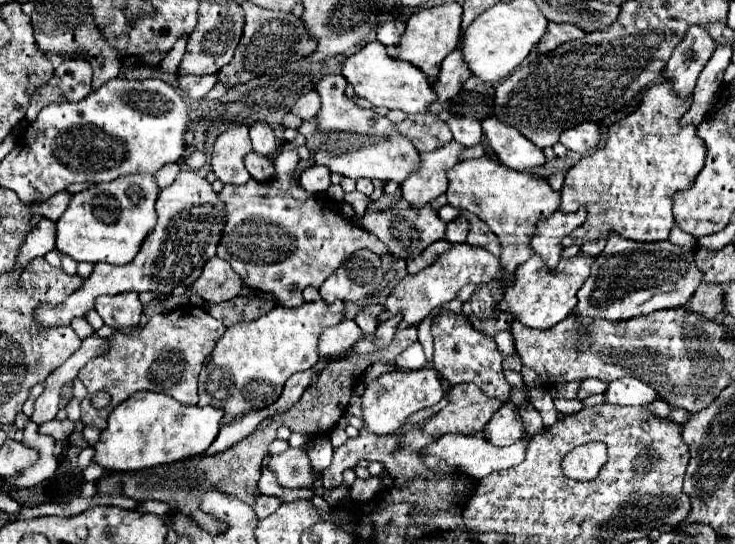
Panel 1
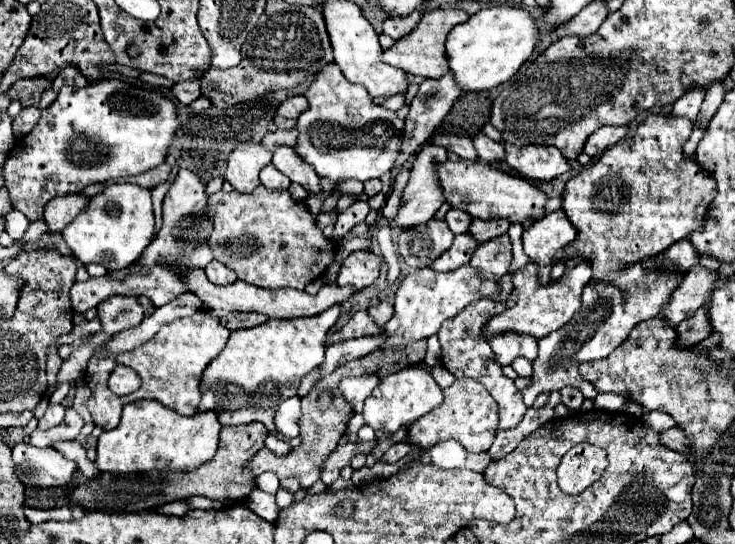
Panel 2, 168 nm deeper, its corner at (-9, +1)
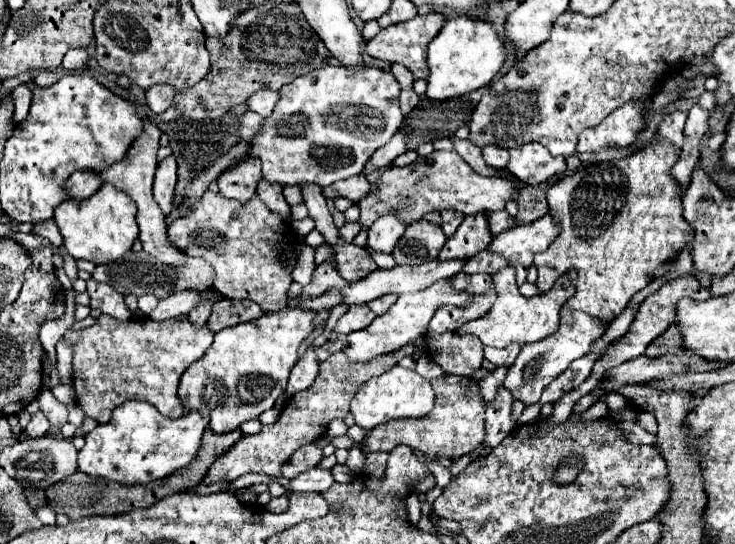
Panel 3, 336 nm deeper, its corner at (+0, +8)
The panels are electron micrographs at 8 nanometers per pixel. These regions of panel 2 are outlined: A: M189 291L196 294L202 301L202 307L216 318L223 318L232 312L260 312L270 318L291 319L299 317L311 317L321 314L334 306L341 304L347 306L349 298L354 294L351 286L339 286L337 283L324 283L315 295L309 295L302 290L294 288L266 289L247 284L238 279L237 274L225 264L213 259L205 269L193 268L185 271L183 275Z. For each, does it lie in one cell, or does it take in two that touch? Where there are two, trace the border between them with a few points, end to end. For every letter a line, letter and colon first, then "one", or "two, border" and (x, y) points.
A: two, border (204, 269), (206, 277), (217, 285), (223, 286), (237, 279)

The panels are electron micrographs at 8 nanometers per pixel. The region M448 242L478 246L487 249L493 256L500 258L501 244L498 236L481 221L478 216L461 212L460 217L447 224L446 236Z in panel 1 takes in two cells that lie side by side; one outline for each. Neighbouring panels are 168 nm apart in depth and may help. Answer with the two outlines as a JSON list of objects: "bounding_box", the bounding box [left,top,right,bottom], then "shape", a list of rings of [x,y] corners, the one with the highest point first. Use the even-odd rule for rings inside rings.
[{"bounding_box":[461,211,500,258],"shape":[[[462,211],[461,214],[466,216],[469,222],[469,233],[466,238],[467,245],[487,249],[493,256],[500,258],[500,240],[490,227],[488,227],[488,224],[481,221],[478,216],[473,216],[471,213]]]},{"bounding_box":[445,214,469,244],"shape":[[[462,214],[451,223],[447,224],[447,231],[445,238],[448,242],[453,244],[464,244],[469,233],[469,222],[466,216]]]}]

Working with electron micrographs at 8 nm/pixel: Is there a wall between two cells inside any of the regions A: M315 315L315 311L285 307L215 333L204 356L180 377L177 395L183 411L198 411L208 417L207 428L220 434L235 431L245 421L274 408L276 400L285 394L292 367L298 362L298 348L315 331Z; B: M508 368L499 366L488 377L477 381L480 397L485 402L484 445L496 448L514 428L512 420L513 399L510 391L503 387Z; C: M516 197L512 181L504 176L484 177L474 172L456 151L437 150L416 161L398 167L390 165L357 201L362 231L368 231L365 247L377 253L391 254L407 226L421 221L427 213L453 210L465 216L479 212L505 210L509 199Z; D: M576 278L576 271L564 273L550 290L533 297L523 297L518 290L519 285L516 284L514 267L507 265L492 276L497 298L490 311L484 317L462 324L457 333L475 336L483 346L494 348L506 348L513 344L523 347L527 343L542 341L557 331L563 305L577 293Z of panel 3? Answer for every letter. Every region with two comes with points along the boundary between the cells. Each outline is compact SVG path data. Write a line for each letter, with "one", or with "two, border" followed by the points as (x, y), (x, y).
A: one
B: two, border (502, 386), (496, 391), (496, 396), (485, 403)
C: two, border (407, 225), (393, 212), (388, 212), (380, 216), (368, 230)
D: one

